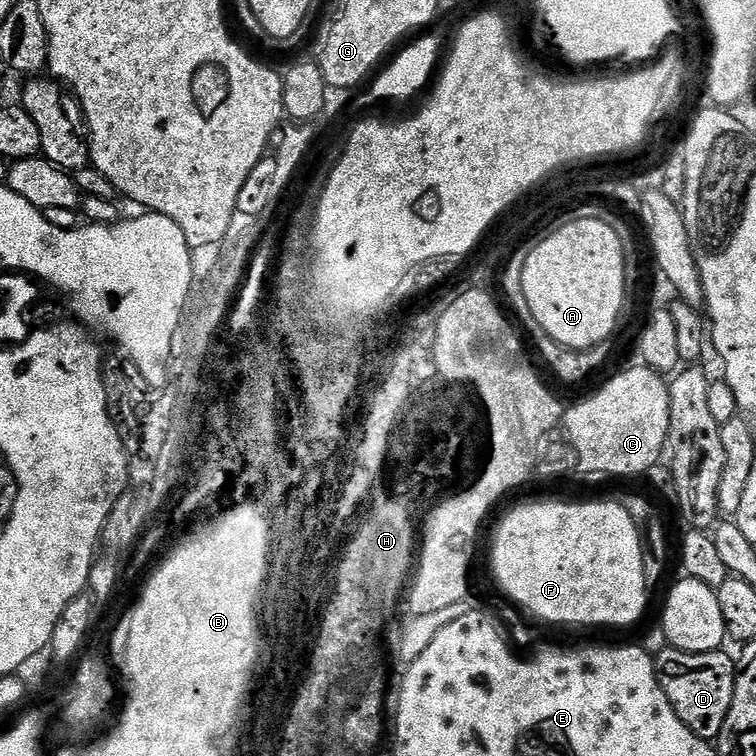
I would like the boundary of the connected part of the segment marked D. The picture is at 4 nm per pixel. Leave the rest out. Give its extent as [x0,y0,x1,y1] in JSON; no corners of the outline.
[656,646,736,742]

